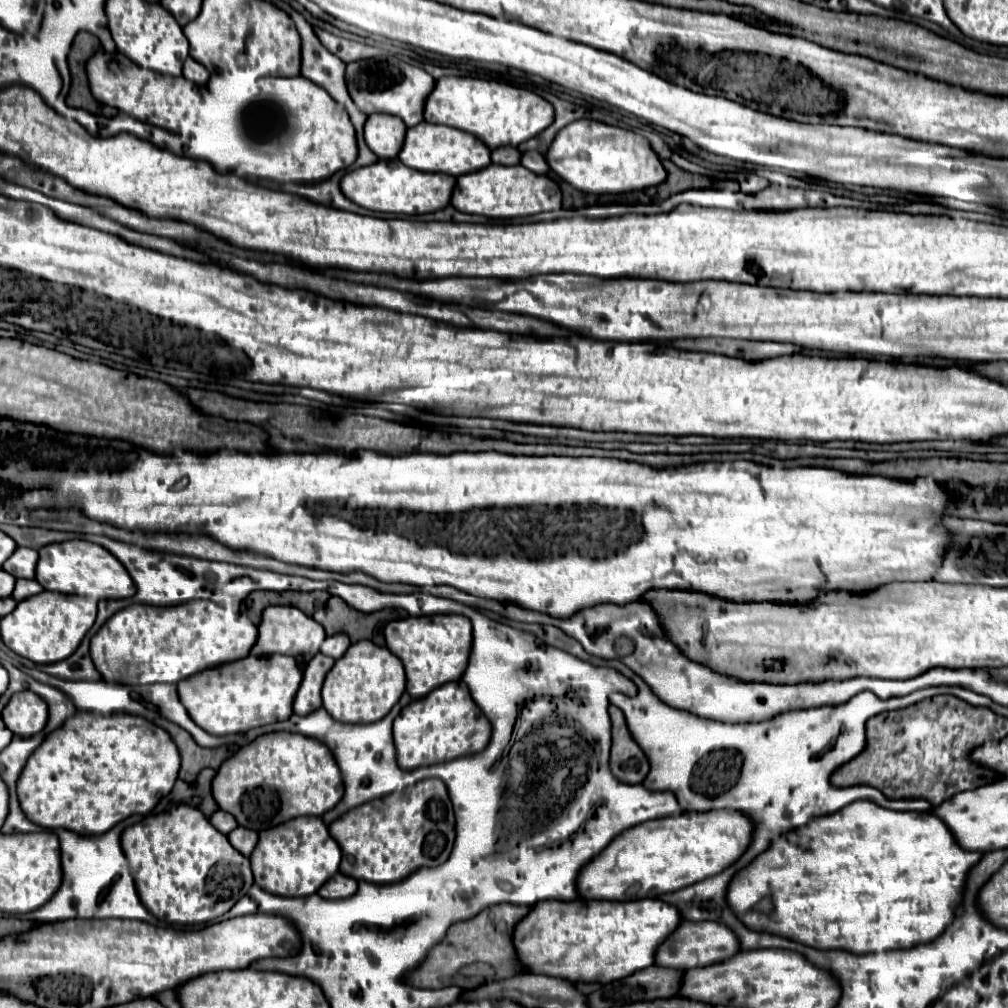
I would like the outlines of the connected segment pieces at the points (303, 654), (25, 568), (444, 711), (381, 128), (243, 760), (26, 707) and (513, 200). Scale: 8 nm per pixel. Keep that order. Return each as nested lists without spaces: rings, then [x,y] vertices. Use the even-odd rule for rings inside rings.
[[[268,607],[268,609],[264,609],[262,623],[260,623],[258,631],[260,631],[260,635],[258,635],[256,645],[250,651],[252,655],[258,655],[258,657],[274,655],[274,653],[292,655],[292,657],[304,661],[304,665],[320,651],[320,645],[326,637],[322,625],[316,623],[312,617],[304,615],[296,607]]]
[[[18,547],[18,549],[12,553],[12,557],[6,559],[4,571],[10,571],[14,577],[30,579],[30,577],[34,577],[36,561],[38,561],[38,551]]]
[[[462,681],[446,683],[434,689],[430,695],[414,699],[394,719],[394,745],[398,753],[398,765],[402,769],[416,769],[422,765],[434,765],[464,755],[474,755],[480,753],[488,741],[490,721],[474,703],[468,687]]]
[[[374,113],[364,125],[364,139],[380,159],[394,159],[404,143],[406,125],[394,115]]]
[[[284,731],[260,735],[252,743],[244,745],[238,753],[234,753],[224,763],[226,765],[222,765],[222,771],[218,771],[216,777],[212,779],[212,795],[220,809],[226,809],[228,813],[234,815],[234,819],[238,821],[240,827],[248,827],[254,831],[276,827],[276,825],[290,821],[294,817],[300,817],[300,815],[322,815],[322,813],[330,811],[342,799],[342,793],[344,793],[342,777],[340,777],[340,771],[338,771],[338,765],[336,765],[332,753],[326,749],[326,745],[322,745],[320,741],[310,739],[306,735],[284,733]],[[228,763],[254,765],[254,769],[244,771],[244,773],[232,771],[232,765],[228,765]]]
[[[32,691],[14,693],[8,705],[2,711],[2,721],[6,727],[20,737],[32,737],[34,733],[42,731],[48,719],[48,707]]]
[[[488,165],[486,169],[466,173],[458,177],[458,185],[454,189],[452,205],[464,213],[476,213],[489,219],[514,219],[528,217],[542,211],[554,211],[562,207],[560,187],[548,179],[546,175],[530,173],[522,165],[504,167],[504,165]]]

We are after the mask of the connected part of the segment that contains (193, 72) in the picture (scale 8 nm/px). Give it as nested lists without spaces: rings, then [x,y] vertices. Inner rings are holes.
[[[188,57],[188,59],[184,61],[182,75],[184,75],[186,79],[190,79],[190,81],[198,83],[198,85],[204,85],[204,83],[208,81],[208,77],[210,77],[210,73],[206,71],[206,67],[204,67],[204,65],[200,65],[198,61],[194,61],[192,57]]]

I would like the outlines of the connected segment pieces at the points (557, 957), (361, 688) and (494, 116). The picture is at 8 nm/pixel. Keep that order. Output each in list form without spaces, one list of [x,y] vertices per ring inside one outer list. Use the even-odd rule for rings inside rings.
[[[572,899],[572,901],[538,901],[528,915],[524,915],[514,927],[512,943],[518,955],[518,961],[524,973],[562,977],[566,981],[578,983],[610,983],[614,979],[628,977],[630,973],[650,967],[650,953],[654,945],[678,925],[680,915],[668,903],[660,899],[638,899],[638,901],[590,901],[590,899]]]
[[[358,641],[350,645],[350,649],[334,663],[334,669],[330,669],[330,673],[326,675],[322,687],[322,701],[324,701],[324,709],[342,723],[372,723],[388,715],[388,711],[404,693],[404,687],[406,687],[406,675],[402,661],[386,647],[378,647],[372,641]]]
[[[442,77],[436,81],[436,87],[426,101],[424,119],[428,123],[448,125],[472,133],[490,149],[498,149],[504,145],[518,147],[542,133],[554,121],[554,107],[544,97],[522,87],[474,77]]]

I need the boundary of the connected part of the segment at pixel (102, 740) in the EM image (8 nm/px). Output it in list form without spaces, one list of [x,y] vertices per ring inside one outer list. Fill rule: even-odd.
[[[78,711],[30,755],[18,777],[16,793],[32,823],[98,835],[134,813],[150,813],[172,791],[178,769],[180,757],[174,741],[144,717]]]

